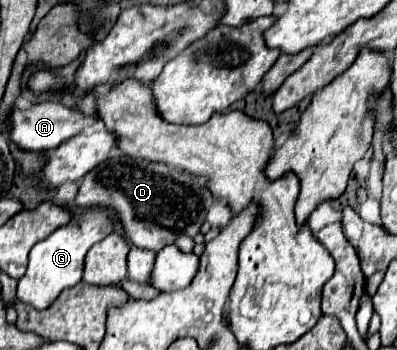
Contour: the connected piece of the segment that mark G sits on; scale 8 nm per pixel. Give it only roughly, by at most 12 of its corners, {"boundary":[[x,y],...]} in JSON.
{"boundary":[[102,210],[74,216],[30,250],[18,300],[50,308],[82,280],[112,232]]}

